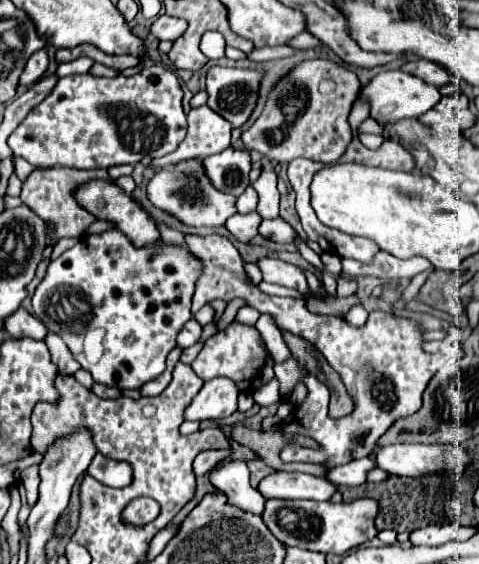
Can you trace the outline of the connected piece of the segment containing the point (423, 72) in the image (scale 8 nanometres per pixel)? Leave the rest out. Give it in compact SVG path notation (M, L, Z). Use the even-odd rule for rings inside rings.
M415 59L415 61L407 61L401 65L401 69L405 73L411 73L419 79L423 79L425 83L433 85L433 87L443 87L447 83L451 83L451 73L447 69L443 69L439 63L433 61L425 61L425 59Z

